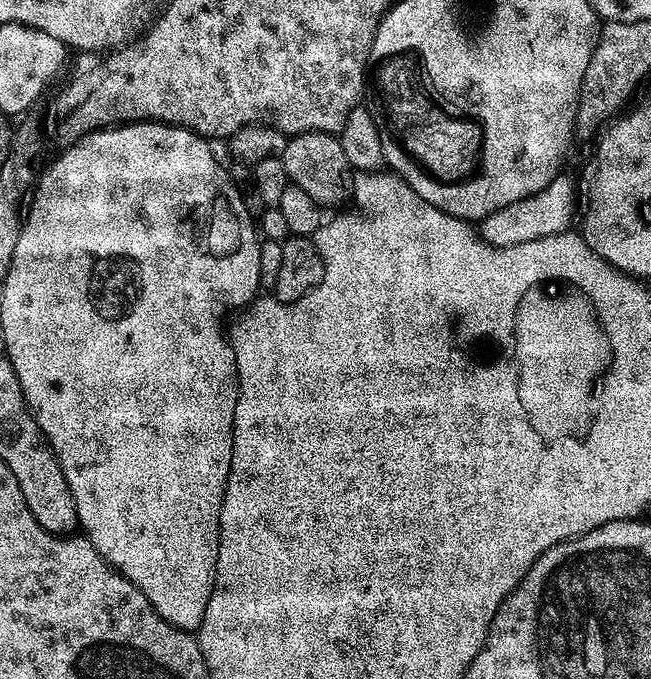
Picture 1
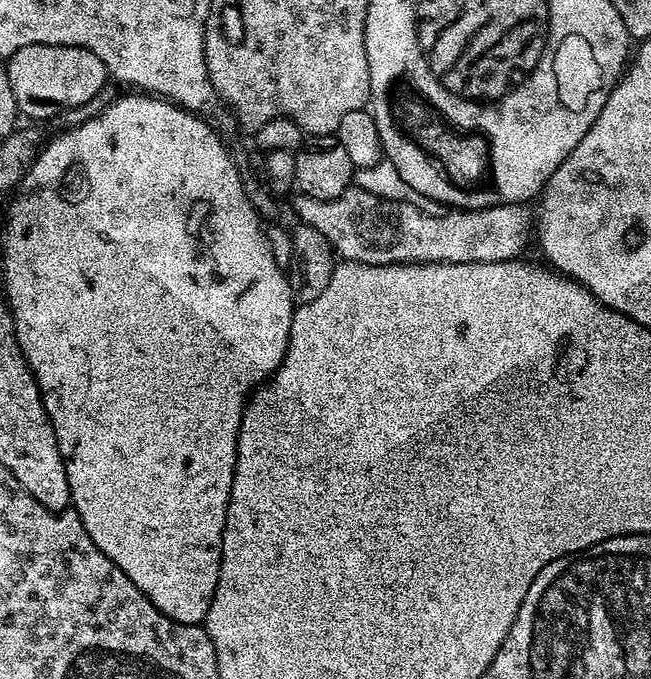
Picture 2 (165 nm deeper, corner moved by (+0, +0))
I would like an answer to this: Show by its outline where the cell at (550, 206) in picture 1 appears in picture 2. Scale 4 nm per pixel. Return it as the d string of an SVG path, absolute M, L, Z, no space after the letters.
M355 186L333 200L305 195L299 199L296 204L299 223L314 226L314 230L330 242L337 257L359 264L502 262L517 259L534 236L534 212L527 203L448 210L431 216L412 204L385 200L383 196Z

